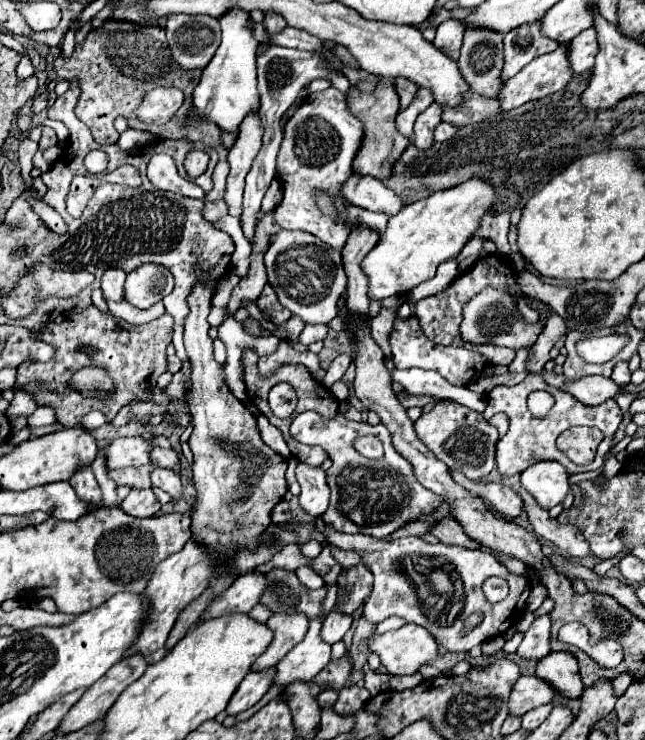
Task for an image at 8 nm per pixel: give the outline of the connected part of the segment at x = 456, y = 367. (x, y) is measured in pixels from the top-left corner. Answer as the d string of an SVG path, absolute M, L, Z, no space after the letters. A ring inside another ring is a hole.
M409 317L409 319L395 319L395 325L393 325L393 333L391 333L391 359L395 363L397 369L411 369L411 367L419 367L419 369L431 369L431 371L437 371L441 377L445 377L451 385L467 385L469 381L475 378L471 378L473 371L479 371L483 369L485 365L485 357L481 353L475 353L475 351L467 351L463 347L445 347L445 345L435 345L433 341L429 341L421 331L419 331L419 323L415 317Z

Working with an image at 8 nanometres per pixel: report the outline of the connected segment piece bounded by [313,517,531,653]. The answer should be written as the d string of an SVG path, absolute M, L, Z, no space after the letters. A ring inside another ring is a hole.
M321 517L313 519L315 529L325 535L327 543L343 551L357 551L367 569L375 575L375 587L367 599L363 613L371 623L379 623L391 615L399 615L409 623L425 627L439 645L447 651L471 651L483 641L503 635L519 617L525 613L529 597L529 581L507 571L491 553L471 551L463 547L449 547L445 543L429 545L421 537L401 537L401 539L375 539L363 533L343 533L325 525ZM487 577L503 577L509 583L509 595L499 603L489 603L483 595L483 583ZM473 611L483 611L485 619L471 633L461 635L465 619Z

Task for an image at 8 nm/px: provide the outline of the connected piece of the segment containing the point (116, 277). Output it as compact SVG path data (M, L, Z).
M111 267L109 271L105 271L105 275L101 279L103 295L113 301L123 301L123 283L125 283L125 271Z

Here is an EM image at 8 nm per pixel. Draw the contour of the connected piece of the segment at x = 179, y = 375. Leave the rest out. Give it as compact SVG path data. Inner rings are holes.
M177 371L177 373L173 375L173 381L171 381L171 385L169 385L165 391L167 391L167 395L169 395L171 399L181 399L181 397L185 395L185 379L183 379L183 371Z

